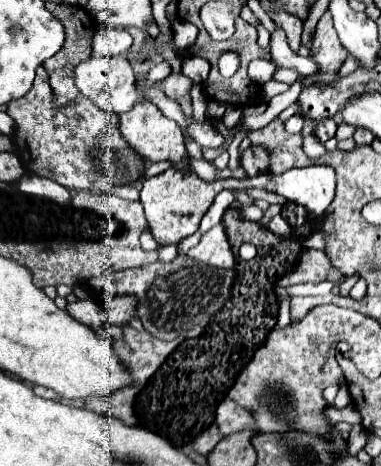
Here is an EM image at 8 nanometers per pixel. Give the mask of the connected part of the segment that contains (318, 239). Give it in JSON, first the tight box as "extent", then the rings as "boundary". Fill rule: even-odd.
{"extent":[302,231,325,250],"boundary":[[[321,231],[313,233],[302,245],[305,249],[322,250],[325,247],[325,235]]]}

